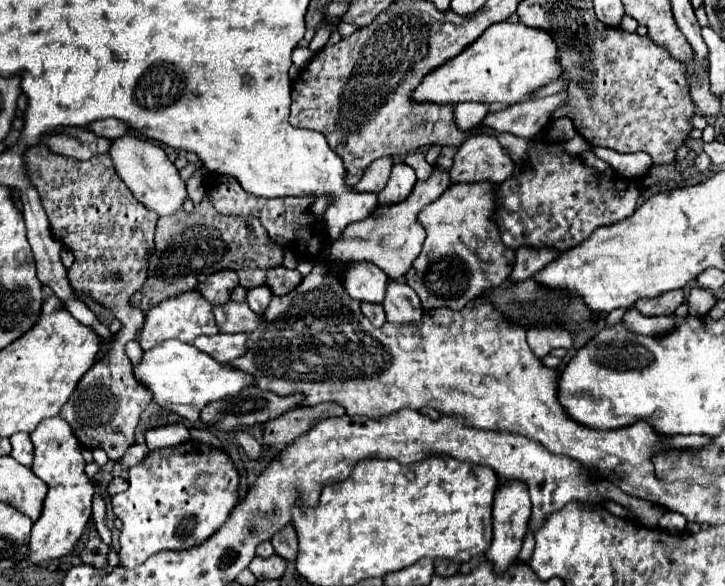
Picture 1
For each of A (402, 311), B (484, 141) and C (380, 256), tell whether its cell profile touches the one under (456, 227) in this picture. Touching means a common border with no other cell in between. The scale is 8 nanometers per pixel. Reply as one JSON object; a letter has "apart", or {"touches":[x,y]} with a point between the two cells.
{"A":{"touches":[416,293]},"B":{"touches":[475,181]},"C":{"touches":[423,227]}}

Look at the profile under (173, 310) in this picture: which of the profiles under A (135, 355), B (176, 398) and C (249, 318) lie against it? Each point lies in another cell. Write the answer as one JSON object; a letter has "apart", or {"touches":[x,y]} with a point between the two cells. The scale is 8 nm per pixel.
{"A":{"touches":[140,346]},"B":{"touches":[168,340]},"C":{"touches":[215,319]}}

